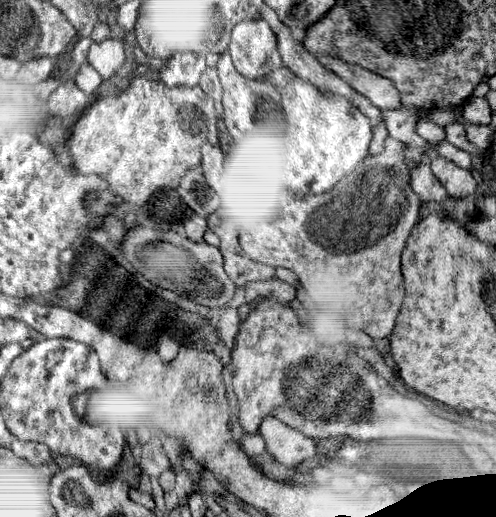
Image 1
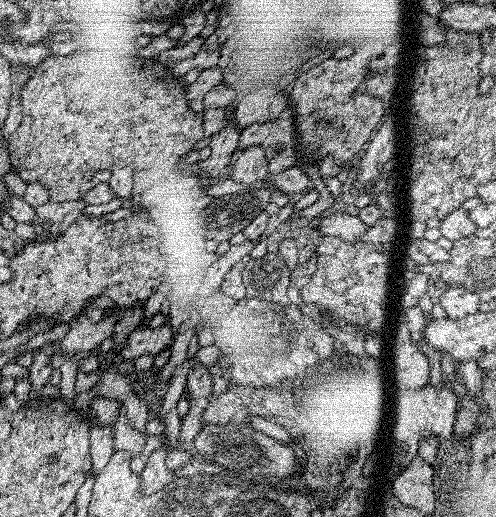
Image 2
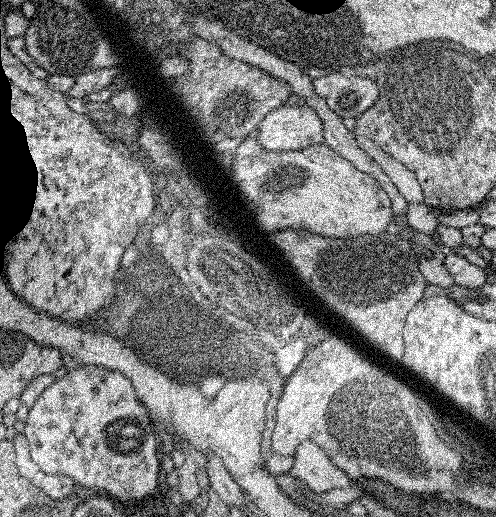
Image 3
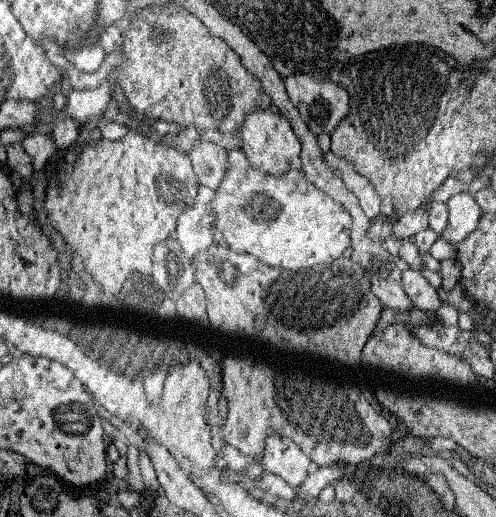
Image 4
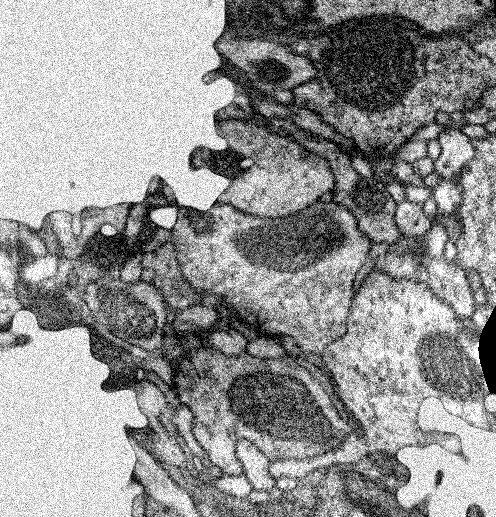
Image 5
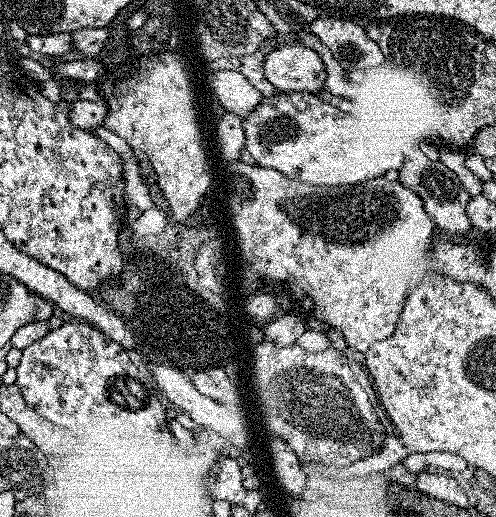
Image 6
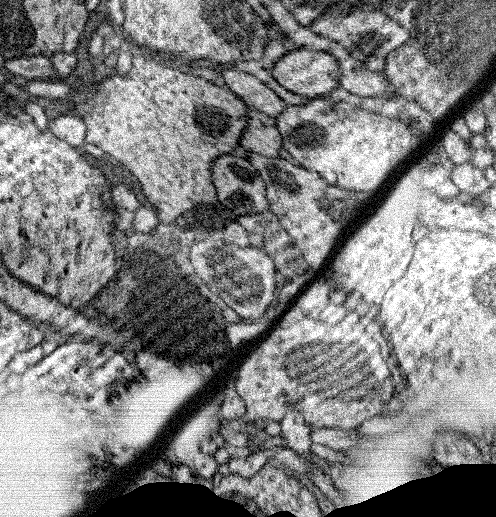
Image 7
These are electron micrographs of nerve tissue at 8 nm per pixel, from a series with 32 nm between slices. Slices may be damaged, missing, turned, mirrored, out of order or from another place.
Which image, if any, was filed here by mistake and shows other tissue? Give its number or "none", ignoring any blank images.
2

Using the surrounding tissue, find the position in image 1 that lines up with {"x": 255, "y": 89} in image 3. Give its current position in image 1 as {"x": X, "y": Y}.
{"x": 222, "y": 1}

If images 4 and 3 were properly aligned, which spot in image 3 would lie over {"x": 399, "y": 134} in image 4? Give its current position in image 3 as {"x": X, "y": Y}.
{"x": 435, "y": 132}

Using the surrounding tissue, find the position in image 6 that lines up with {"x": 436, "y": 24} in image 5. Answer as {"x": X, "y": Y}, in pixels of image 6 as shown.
{"x": 492, "y": 28}

